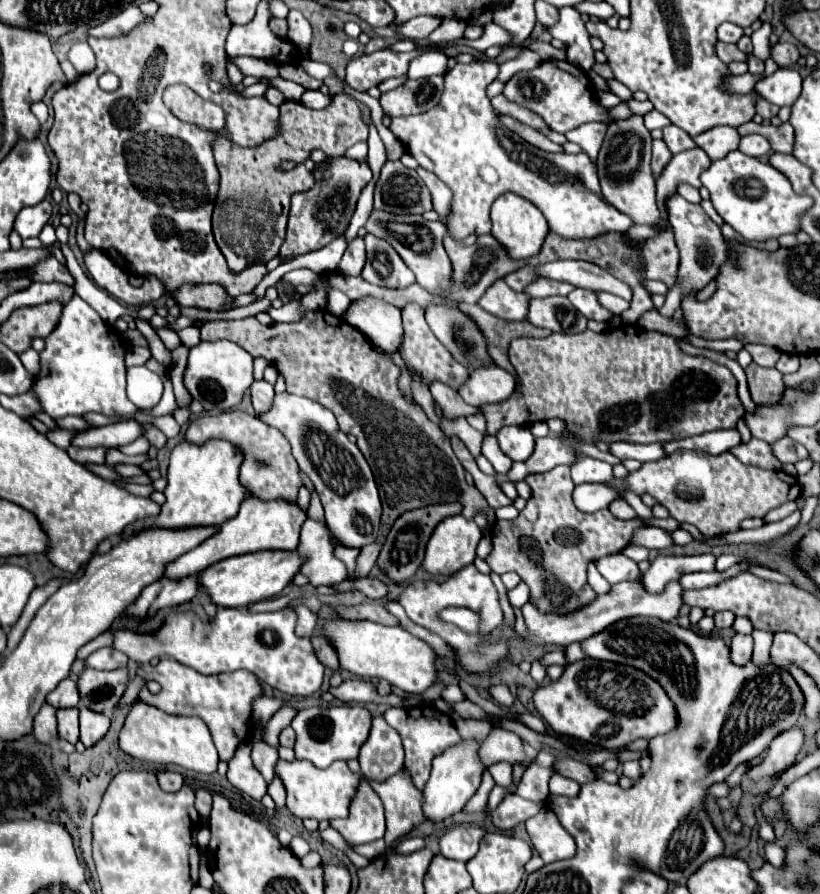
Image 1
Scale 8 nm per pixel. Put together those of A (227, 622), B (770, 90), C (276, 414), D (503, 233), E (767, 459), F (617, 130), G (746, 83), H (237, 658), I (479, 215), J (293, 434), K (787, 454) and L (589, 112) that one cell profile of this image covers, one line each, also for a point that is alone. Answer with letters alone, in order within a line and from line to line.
A H
B
C J
D
E
F
G
I
K
L

